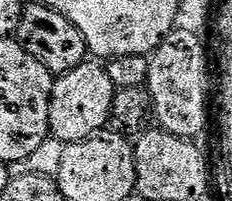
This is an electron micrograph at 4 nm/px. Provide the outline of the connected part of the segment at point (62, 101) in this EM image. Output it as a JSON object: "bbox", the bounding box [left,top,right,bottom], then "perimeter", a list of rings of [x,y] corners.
{"bbox":[49,59,116,145],"perimeter":[[[88,59],[73,71],[55,77],[49,107],[50,136],[65,145],[98,134],[111,120],[111,108],[116,87],[109,79],[106,68],[98,60]]]}

